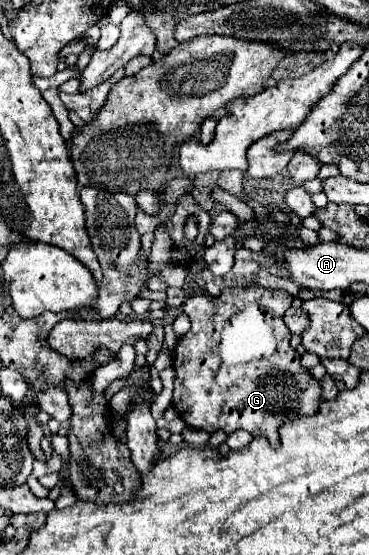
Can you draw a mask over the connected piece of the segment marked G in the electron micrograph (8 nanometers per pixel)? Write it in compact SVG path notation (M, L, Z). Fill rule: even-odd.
M234 286L226 288L220 298L210 300L208 296L190 296L182 310L190 316L192 328L176 344L174 354L174 406L180 418L208 434L224 430L232 434L236 430L246 430L252 436L268 438L272 448L280 446L280 426L288 420L314 416L322 402L322 386L308 368L300 364L300 354L290 346L290 330L284 326L282 316L290 308L292 296L286 290L272 290L260 286Z

